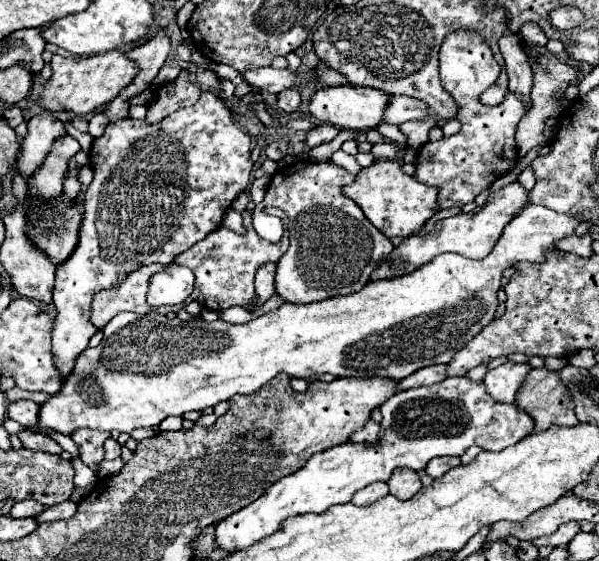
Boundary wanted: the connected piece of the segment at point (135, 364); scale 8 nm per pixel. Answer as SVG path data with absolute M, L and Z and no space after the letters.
M529 203L507 223L505 233L485 259L473 261L459 253L443 253L409 275L371 281L357 293L329 297L309 305L283 303L279 309L243 325L229 325L223 319L213 323L203 319L183 323L177 319L169 321L159 313L119 313L103 327L103 341L77 357L75 369L63 379L61 391L41 405L37 429L51 429L63 435L73 435L83 427L131 433L137 427L155 427L169 415L181 417L187 411L213 407L235 393L255 393L281 371L301 379L331 373L335 377L389 377L401 381L421 367L449 363L459 349L491 323L499 305L497 291L502 287L503 271L521 261L543 263L545 253L553 251L557 241L575 235L579 223L583 223L579 215L565 215Z

